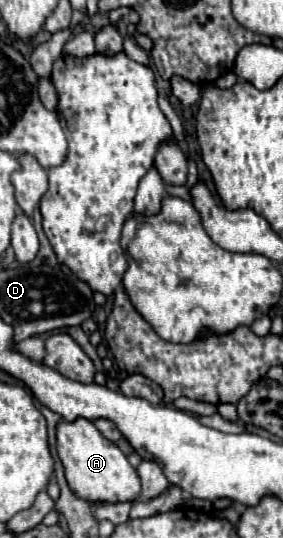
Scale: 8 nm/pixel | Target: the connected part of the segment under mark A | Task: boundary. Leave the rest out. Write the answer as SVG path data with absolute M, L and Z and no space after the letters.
M77 418L73 422L61 420L57 424L57 454L65 466L65 476L73 492L95 504L95 502L127 502L139 496L141 480L135 468L127 462L127 456L87 418Z

